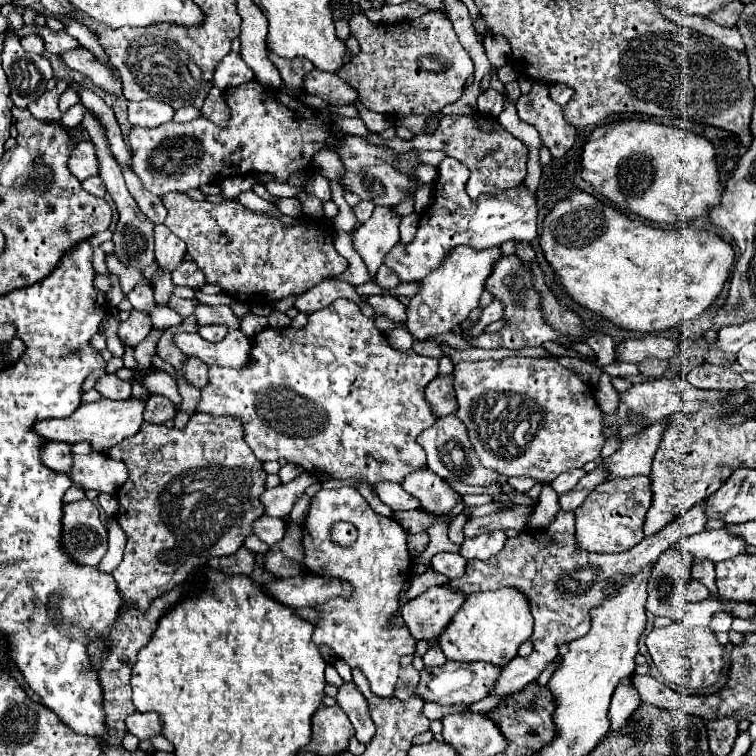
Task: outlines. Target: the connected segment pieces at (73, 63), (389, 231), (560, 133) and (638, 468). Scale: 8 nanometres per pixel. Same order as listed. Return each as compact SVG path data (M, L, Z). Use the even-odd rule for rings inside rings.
M79 47L79 49L75 49L75 51L63 53L61 57L63 57L63 61L65 61L71 69L83 73L95 87L99 87L99 89L103 89L103 91L107 91L107 93L113 93L113 95L117 95L117 97L123 97L121 79L119 79L109 67L105 67L105 63L103 63L101 59L97 59L91 51Z
M375 207L371 219L353 231L353 247L361 255L371 277L375 277L377 267L397 241L399 217L389 207Z
M533 83L529 95L521 95L517 101L519 119L537 127L543 145L549 147L555 159L563 157L575 141L575 127L565 121L563 107L553 103L545 83Z
M665 419L651 423L649 427L645 427L645 431L639 431L637 435L625 439L619 451L609 459L605 459L611 471L609 479L629 475L649 475L657 443L661 441L661 427L665 427Z

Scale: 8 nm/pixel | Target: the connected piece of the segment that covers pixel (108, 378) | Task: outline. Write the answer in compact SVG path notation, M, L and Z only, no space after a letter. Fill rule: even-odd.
M103 375L97 383L95 389L101 393L105 399L129 399L131 397L131 383L121 381L117 375Z

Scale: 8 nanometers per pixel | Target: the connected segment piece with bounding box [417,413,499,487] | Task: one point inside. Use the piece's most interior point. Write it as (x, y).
(450, 455)

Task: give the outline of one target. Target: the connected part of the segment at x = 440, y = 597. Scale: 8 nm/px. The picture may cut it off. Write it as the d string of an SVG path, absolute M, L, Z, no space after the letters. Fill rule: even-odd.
M433 585L419 597L403 605L403 619L415 641L429 641L437 645L437 637L453 621L457 609L461 609L465 597L445 585Z

